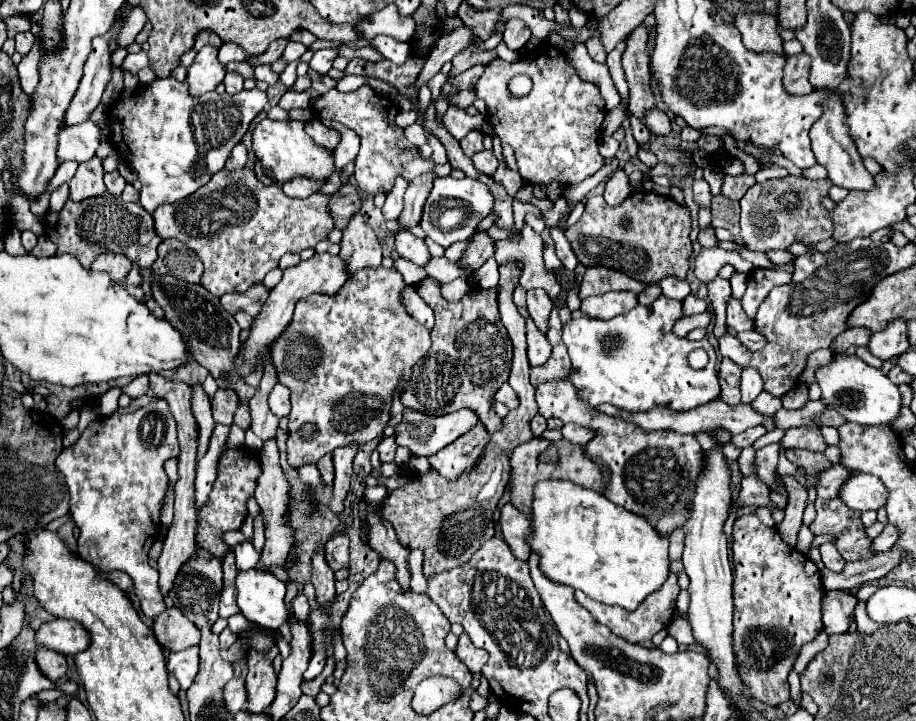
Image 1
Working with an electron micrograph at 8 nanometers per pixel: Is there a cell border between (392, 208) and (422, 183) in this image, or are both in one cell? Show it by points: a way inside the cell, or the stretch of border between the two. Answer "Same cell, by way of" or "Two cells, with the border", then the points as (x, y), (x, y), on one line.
Two cells, with the border (397, 220), (400, 217), (400, 214), (402, 214), (403, 197), (406, 193), (407, 187), (409, 186), (409, 183)

